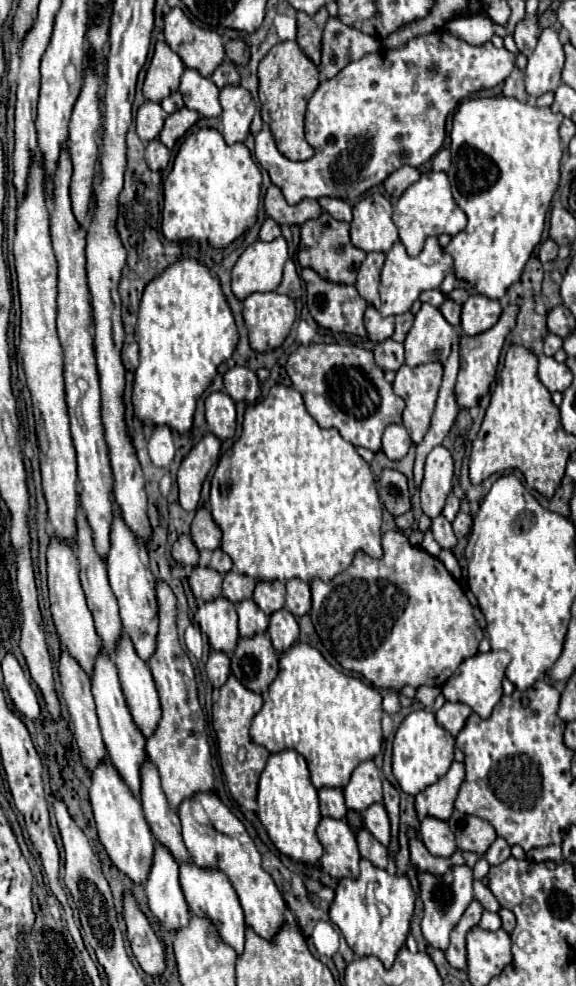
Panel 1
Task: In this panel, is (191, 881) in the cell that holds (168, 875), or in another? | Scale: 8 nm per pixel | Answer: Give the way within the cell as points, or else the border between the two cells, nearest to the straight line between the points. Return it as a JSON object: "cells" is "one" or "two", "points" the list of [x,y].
{"cells":"two","points":[[179,863],[180,885],[182,891],[184,892],[184,897],[188,902],[189,912],[191,912],[191,914]]}

